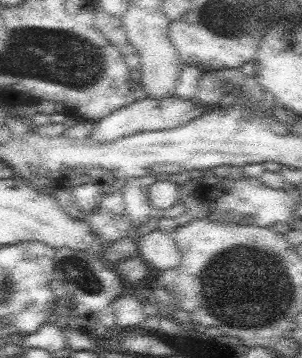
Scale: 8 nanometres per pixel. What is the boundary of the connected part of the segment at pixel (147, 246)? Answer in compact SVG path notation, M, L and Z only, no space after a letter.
M156 229L136 242L141 259L152 268L164 272L180 266L182 255L170 232Z

